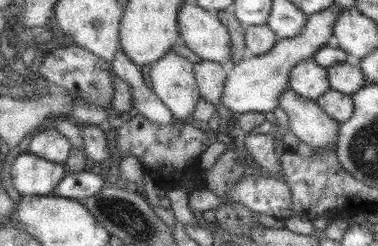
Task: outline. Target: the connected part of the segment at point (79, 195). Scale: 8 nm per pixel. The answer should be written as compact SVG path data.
M82 170L66 173L52 189L51 194L82 201L89 196L94 196L105 185L107 185L106 180L100 177L98 171L90 170L87 172Z

